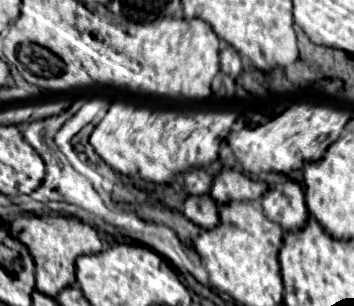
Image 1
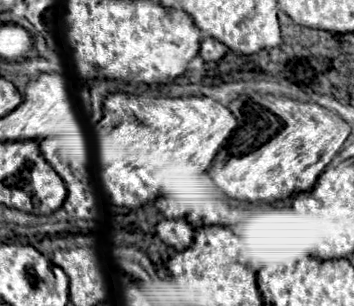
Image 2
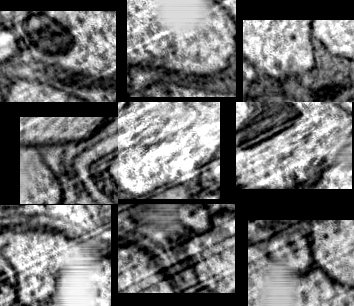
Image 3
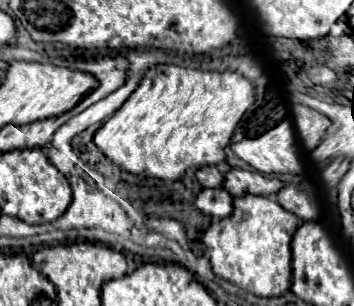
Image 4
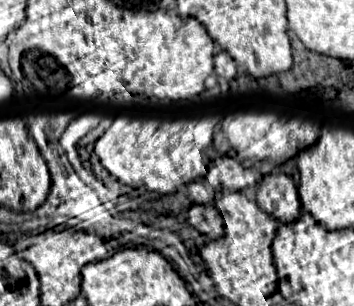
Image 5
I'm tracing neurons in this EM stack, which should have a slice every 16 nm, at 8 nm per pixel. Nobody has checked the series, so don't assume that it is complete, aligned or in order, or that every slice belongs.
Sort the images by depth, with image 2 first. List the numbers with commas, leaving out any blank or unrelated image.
2, 5, 1, 3, 4

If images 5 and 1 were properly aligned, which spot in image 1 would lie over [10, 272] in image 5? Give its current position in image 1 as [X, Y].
[5, 253]

